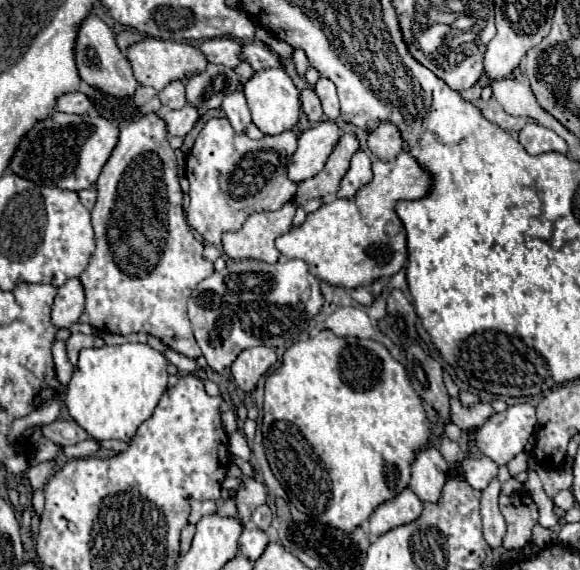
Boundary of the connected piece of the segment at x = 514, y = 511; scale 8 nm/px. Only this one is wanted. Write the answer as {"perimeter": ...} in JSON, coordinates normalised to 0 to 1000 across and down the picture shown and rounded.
{"perimeter":[[[909,861],[888,868],[860,868],[860,893],[874,914],[871,963],[902,963],[916,949],[916,928],[926,921],[929,893]]]}

